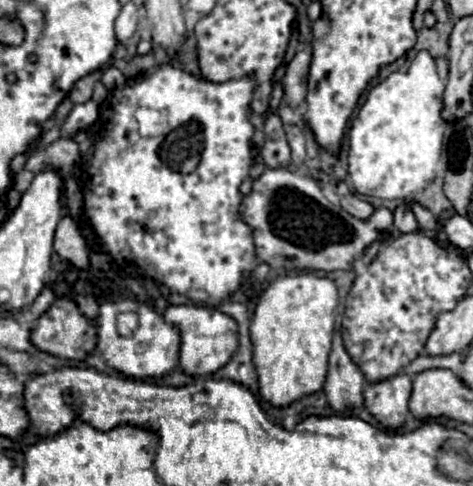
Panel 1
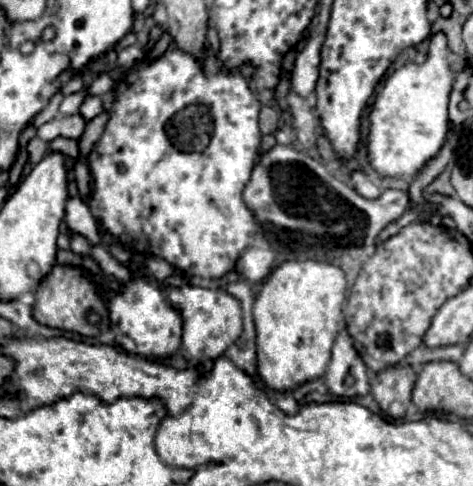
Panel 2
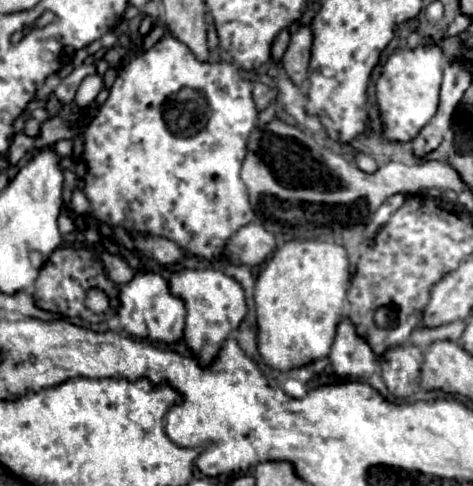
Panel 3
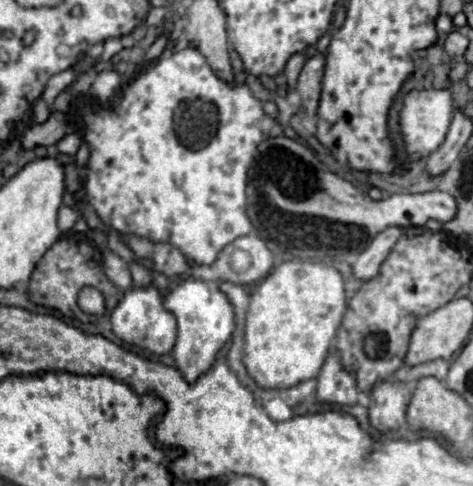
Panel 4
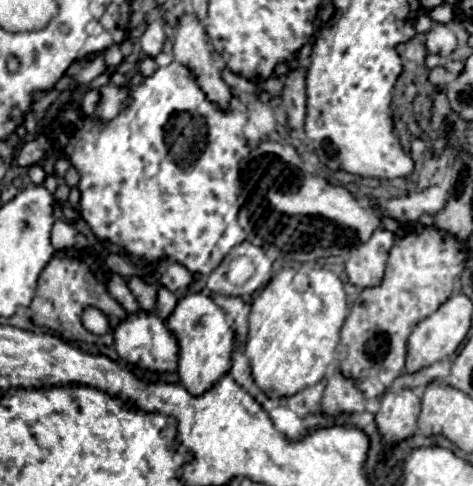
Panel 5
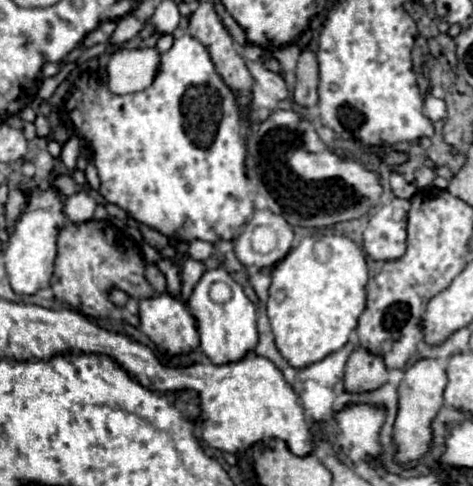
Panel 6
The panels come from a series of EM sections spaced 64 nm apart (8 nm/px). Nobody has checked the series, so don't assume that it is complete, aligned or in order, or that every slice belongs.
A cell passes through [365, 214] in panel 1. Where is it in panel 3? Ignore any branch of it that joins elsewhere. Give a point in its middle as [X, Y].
[364, 162]

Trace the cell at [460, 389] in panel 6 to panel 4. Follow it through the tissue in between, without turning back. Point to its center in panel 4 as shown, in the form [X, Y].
[433, 407]

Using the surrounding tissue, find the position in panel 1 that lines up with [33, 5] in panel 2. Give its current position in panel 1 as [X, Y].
[17, 33]

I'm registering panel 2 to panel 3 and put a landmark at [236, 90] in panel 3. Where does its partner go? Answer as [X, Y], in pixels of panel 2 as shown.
[239, 111]

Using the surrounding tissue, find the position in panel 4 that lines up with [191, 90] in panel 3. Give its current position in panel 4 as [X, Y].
[205, 99]

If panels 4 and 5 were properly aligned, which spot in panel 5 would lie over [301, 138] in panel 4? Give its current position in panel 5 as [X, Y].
[293, 142]

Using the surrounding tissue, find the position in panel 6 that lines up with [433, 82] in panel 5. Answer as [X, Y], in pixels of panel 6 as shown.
[448, 44]

